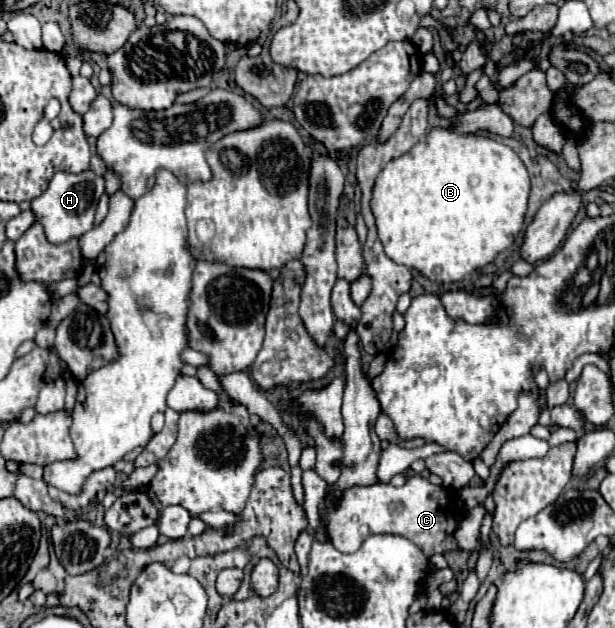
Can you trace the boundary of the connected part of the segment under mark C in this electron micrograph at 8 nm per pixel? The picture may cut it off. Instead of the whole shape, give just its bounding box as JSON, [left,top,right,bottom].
[320,475,458,557]

